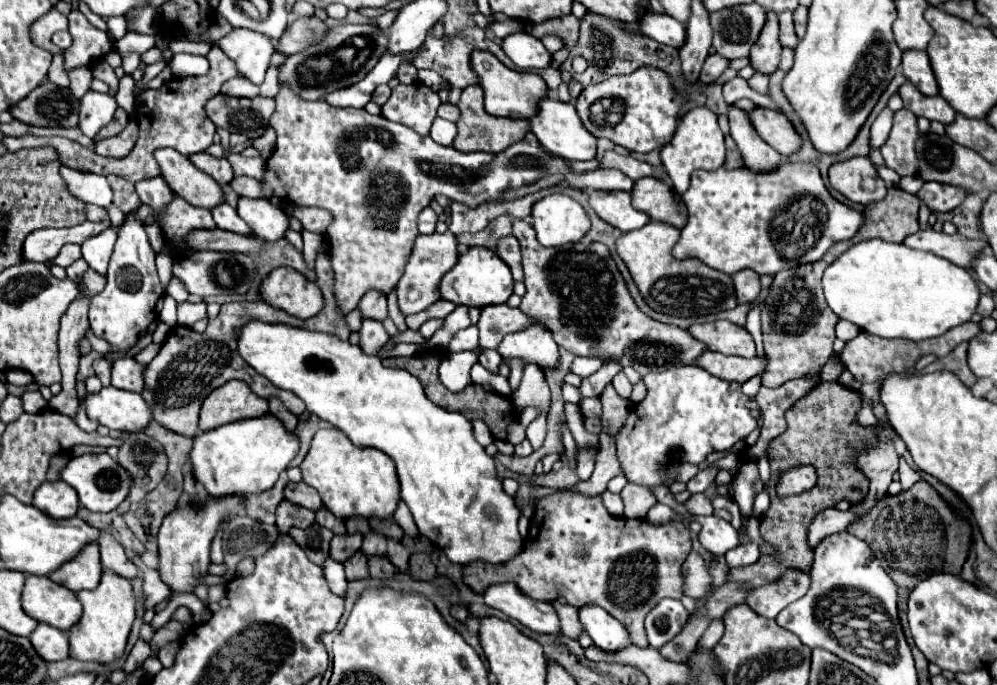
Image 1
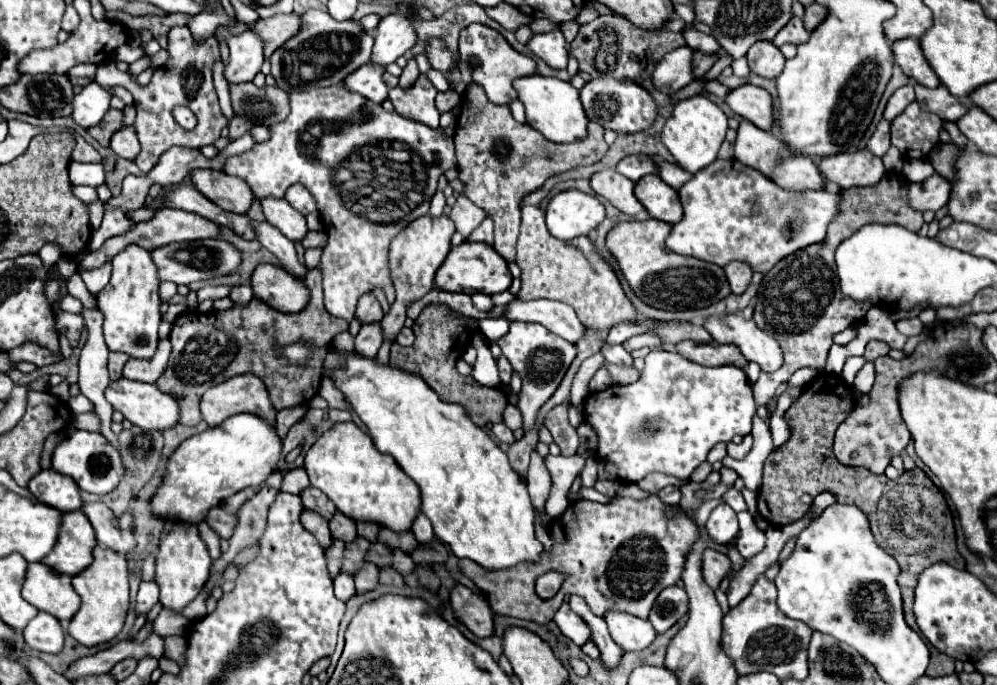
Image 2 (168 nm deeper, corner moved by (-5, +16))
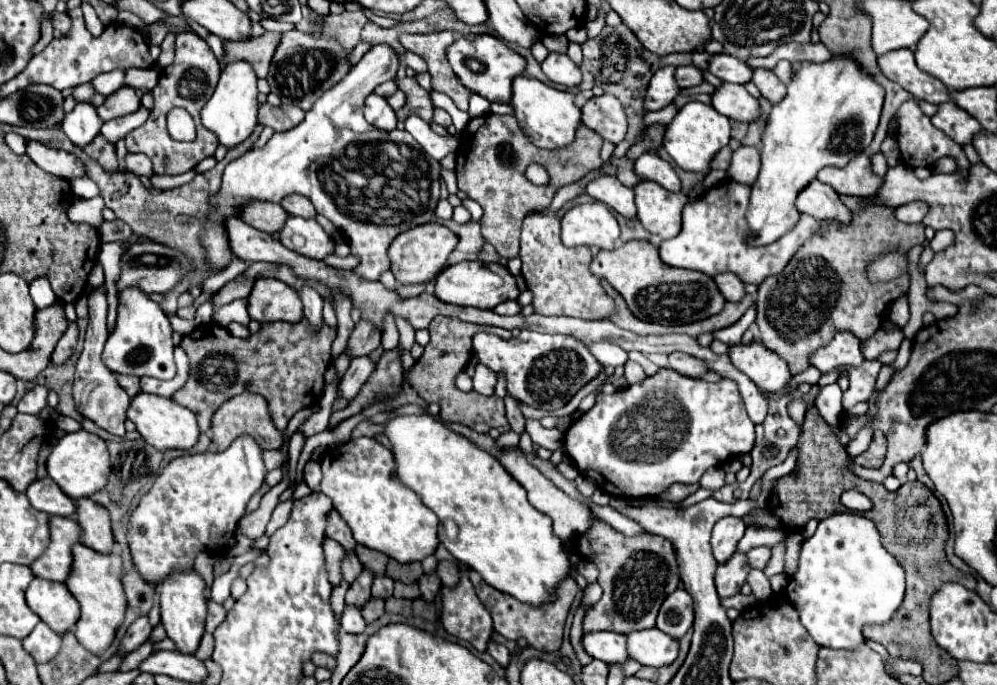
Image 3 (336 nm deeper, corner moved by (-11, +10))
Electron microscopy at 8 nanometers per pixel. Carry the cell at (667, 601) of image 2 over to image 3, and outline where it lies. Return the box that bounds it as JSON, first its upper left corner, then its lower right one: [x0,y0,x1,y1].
[656,588,694,638]

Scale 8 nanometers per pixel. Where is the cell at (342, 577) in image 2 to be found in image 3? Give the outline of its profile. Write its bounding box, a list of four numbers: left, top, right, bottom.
[342,606,366,634]

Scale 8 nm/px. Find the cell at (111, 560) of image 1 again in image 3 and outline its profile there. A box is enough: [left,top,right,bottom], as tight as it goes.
[74,498,114,552]

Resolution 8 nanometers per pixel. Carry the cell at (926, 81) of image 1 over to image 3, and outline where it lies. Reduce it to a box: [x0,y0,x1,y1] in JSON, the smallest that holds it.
[878,48,950,104]

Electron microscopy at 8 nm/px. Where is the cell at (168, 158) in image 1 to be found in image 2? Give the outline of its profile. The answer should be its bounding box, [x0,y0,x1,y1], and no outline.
[188,168,254,214]

